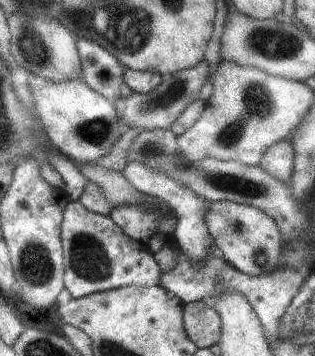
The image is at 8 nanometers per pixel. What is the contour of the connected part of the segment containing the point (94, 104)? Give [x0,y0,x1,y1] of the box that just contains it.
[29,74,120,163]

